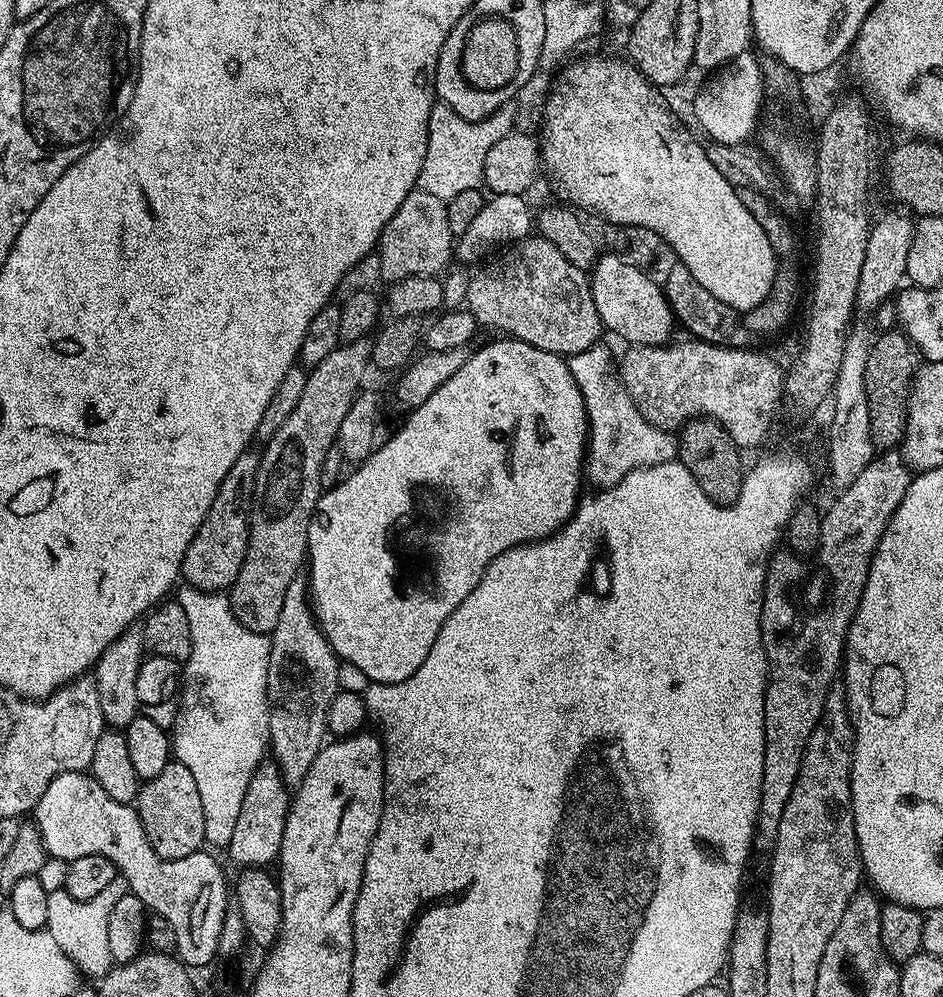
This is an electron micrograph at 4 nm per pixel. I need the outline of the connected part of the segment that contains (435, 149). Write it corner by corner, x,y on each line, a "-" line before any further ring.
439,102
433,104
430,110
430,126
428,127
428,137
426,138
426,158
422,158
422,170
418,174
416,188
426,194
434,194
434,198
447,202
454,198
454,194
462,194
462,190
474,190
480,188
484,183
484,166
486,164
486,154
490,154
491,147
502,138
506,138
517,127
515,103
503,104
490,118
482,118
478,122
468,122
466,118
460,118
450,110
450,106

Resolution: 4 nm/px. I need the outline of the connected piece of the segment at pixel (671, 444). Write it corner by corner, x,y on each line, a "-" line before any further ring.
596,344
578,354
569,357
568,368
575,380
580,393
583,396
584,409
587,412
589,441
586,445
585,479
592,484
592,488
604,491
617,485
618,482
636,469
642,469
646,465
668,464
677,459
678,437
673,432
663,431
654,425
645,422
641,412
632,403
624,385
619,381
614,371
614,356
611,352

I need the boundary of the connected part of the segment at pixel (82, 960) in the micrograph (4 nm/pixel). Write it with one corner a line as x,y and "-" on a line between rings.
118,874
114,882
106,886
106,890
102,890
95,898
89,900
70,898
70,894
63,890
49,892
46,906
46,918
48,919
46,931
54,938
54,942
58,942
58,946
62,946
62,954
66,954
70,962
74,962
77,973
84,975
85,972
88,976
103,978
112,971
114,961
110,954
106,922
110,922
110,910
114,902
125,896
128,891
129,887
124,877

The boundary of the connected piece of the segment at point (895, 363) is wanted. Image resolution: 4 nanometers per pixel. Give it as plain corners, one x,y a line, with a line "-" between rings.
884,330
873,339
870,358
866,358
866,398
870,406
870,438
877,453
901,447
908,421
908,392
921,367
922,357
907,336
899,330

